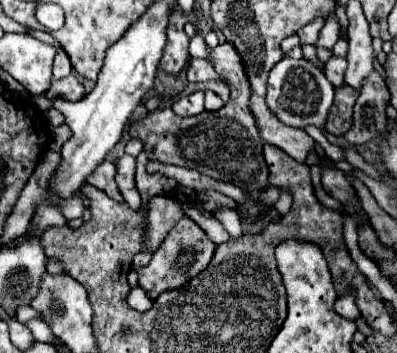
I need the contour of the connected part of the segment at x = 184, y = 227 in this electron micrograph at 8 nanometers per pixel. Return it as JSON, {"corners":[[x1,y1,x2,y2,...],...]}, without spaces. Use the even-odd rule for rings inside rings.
{"corners":[[184,216,174,226,174,230,164,238,160,248,152,254,150,264,136,268,138,282,146,290,146,296,154,300,166,290,176,290,176,288,186,286,198,272,206,270,206,266,210,264,210,260,214,256,214,250,216,250,216,244,206,236,206,232,194,220],[192,252,198,254,198,258,194,258,194,262,192,262]]}

